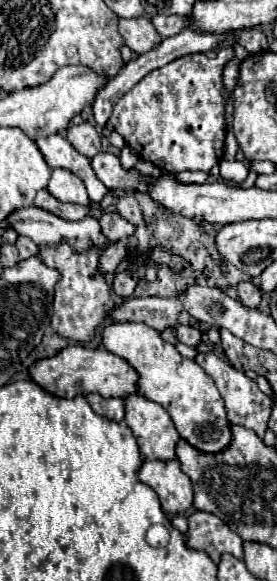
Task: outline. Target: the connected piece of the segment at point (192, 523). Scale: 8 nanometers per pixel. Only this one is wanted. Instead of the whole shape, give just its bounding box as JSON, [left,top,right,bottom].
[187,511,243,563]

